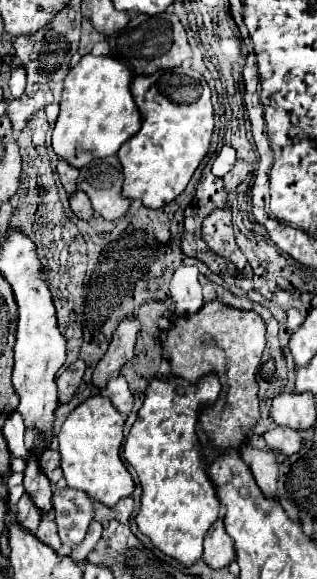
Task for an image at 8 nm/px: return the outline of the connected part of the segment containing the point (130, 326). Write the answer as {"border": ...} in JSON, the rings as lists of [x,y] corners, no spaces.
{"border":[[[125,318],[119,328],[113,334],[113,340],[109,344],[109,350],[101,358],[101,362],[93,370],[91,384],[99,390],[105,388],[107,380],[111,374],[119,372],[125,362],[133,358],[133,348],[135,348],[135,334],[139,330],[139,322],[135,318]]]}

